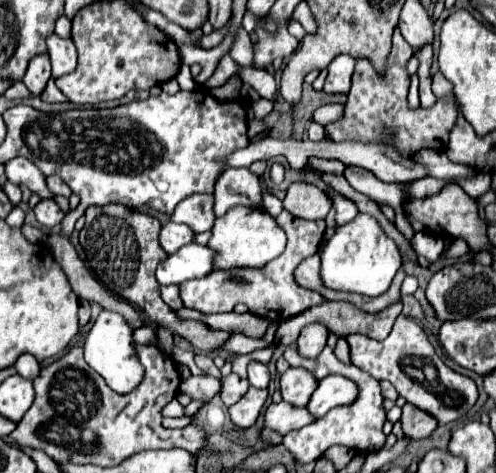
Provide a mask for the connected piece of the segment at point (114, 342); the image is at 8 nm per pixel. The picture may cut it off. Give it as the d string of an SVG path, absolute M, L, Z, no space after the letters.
M102 310L84 344L86 364L92 370L96 370L116 394L132 392L144 378L144 366L140 364L140 360L136 356L136 342L132 338L132 332L134 330L130 328L130 324L126 322L124 316L110 312L110 310Z

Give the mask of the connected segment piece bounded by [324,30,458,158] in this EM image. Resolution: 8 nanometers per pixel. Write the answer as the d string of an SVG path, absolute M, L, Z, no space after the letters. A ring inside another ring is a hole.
M396 30L392 38L392 52L388 58L386 78L378 78L374 74L374 68L364 58L356 60L356 72L352 78L352 88L348 94L348 100L344 104L344 114L336 122L330 122L324 126L324 132L330 140L358 140L358 142L386 142L394 146L404 158L412 156L422 148L436 148L443 150L449 140L450 130L454 127L458 117L456 102L452 98L437 99L430 108L416 108L412 110L408 106L408 86L410 86L410 74L406 70L406 62L414 56L414 50L410 50L410 44L402 38L402 34ZM388 130L394 130L394 134L386 134Z

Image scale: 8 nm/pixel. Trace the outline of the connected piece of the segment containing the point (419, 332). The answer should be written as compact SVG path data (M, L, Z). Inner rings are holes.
M400 314L392 326L392 332L386 340L374 340L364 334L346 336L350 346L350 362L364 372L372 374L376 380L388 380L394 384L400 396L404 396L416 408L428 412L438 420L438 426L458 420L464 416L478 400L476 384L450 370L442 358L436 356L426 332L412 318Z

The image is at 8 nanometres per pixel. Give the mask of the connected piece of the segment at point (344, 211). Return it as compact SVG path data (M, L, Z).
M332 192L332 196L334 196L334 208L336 208L336 224L342 226L342 224L350 222L358 214L358 208L356 208L354 202L346 200L344 196L340 196L336 192Z

